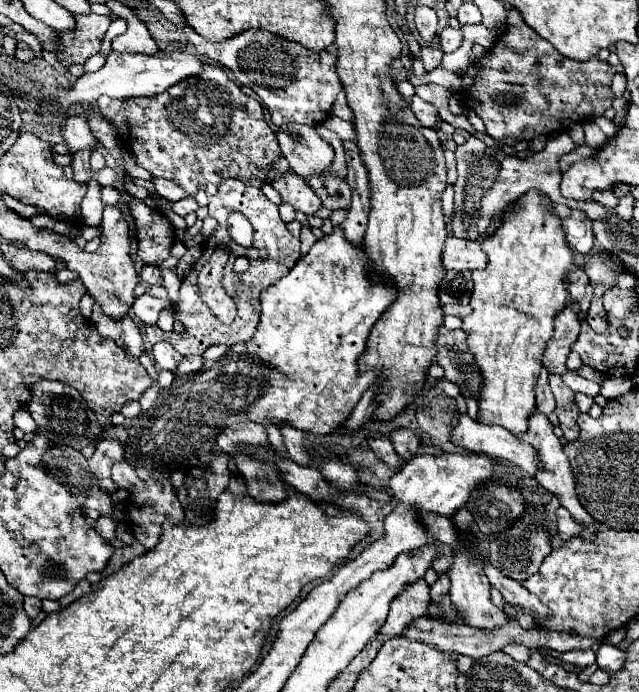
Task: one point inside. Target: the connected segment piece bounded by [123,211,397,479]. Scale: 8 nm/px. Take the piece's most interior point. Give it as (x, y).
(300, 368)

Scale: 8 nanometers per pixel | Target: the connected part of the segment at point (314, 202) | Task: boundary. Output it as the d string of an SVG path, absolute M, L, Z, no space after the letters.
M285 173L283 177L275 179L271 185L285 203L289 203L297 211L303 211L305 215L315 215L317 209L321 207L319 197L311 191L305 179L301 179L295 173Z

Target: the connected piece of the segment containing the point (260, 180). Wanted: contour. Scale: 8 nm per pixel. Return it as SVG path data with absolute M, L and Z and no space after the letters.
M203 65L203 75L197 75L197 79L185 79L183 83L177 83L155 97L129 99L121 103L117 99L99 97L97 105L99 111L113 121L117 135L135 155L139 165L145 167L153 177L171 179L183 187L187 195L195 195L197 189L207 183L219 185L229 177L253 187L261 187L267 181L273 163L281 157L275 133L267 125L259 101L245 95L219 65Z

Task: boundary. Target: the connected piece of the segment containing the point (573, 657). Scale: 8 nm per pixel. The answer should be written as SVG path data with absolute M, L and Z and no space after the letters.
M573 649L573 651L567 651L567 653L561 653L561 661L563 663L573 663L577 667L587 667L595 661L595 653L591 649Z

